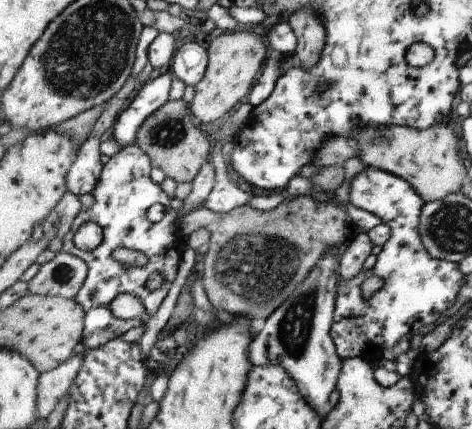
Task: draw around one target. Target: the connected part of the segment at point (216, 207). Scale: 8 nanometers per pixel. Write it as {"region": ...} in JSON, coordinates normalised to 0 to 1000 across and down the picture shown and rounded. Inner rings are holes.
{"region":[[[475,340],[453,345],[453,364],[447,375],[456,382],[460,422],[456,436],[436,462],[432,483],[443,485],[458,499],[483,499],[500,485],[521,480],[544,452],[523,436],[502,431],[485,415],[483,378],[475,373],[475,354],[481,350]]]}

